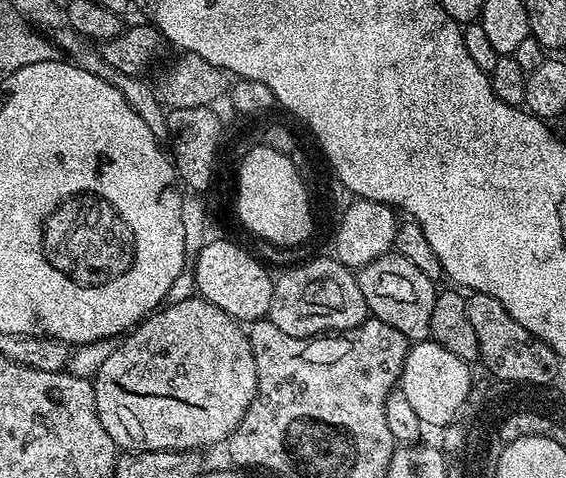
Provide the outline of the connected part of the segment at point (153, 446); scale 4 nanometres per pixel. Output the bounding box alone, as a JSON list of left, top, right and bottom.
[93,295,257,453]

